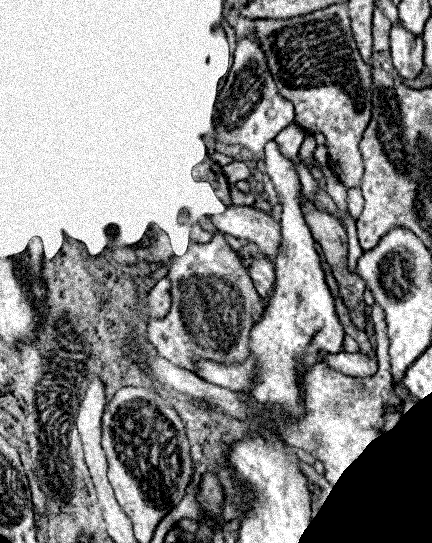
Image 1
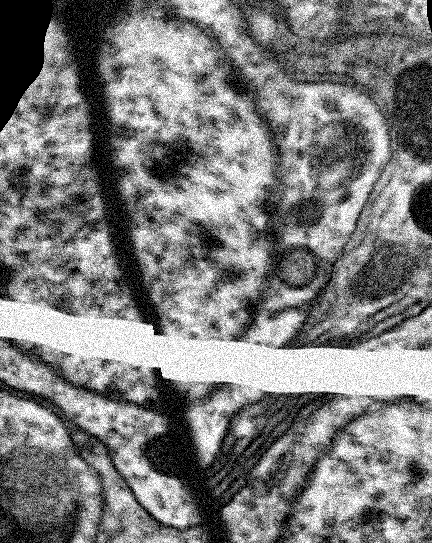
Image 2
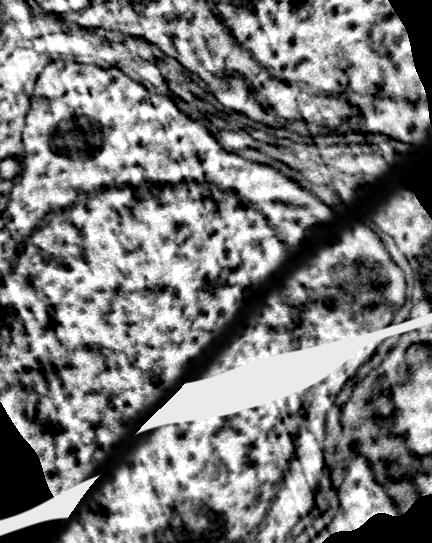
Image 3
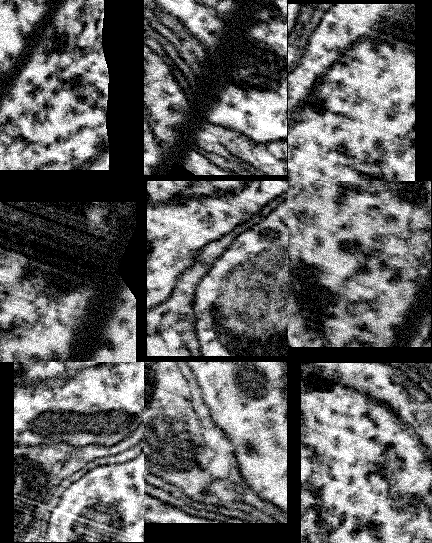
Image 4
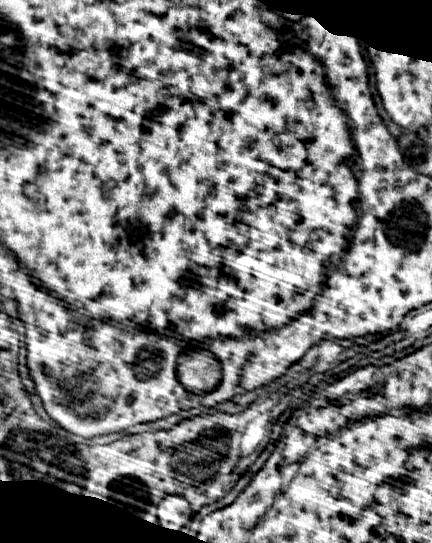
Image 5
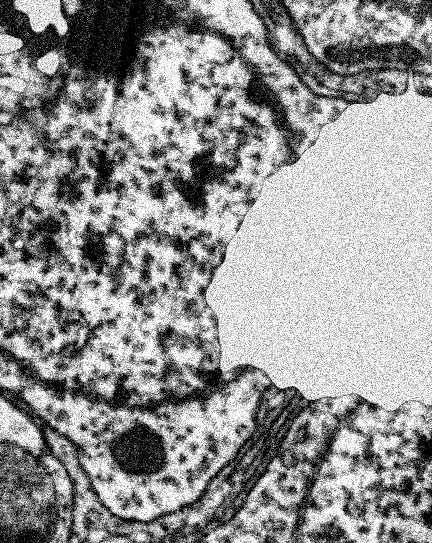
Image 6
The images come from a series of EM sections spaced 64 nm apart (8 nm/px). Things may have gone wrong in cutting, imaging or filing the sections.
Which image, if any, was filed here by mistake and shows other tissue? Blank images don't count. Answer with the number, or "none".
1

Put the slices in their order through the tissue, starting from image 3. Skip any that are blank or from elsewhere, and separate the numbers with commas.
3, 5, 2, 6, 4

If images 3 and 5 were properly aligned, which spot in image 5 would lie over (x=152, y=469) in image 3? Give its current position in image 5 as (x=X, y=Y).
(x=78, y=120)

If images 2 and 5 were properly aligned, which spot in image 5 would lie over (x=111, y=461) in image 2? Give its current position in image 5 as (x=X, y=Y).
(x=428, y=174)

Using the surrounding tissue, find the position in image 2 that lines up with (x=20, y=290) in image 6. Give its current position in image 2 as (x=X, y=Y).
(x=48, y=266)

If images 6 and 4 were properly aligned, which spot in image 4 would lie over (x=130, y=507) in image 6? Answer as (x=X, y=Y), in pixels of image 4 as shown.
(x=278, y=128)

